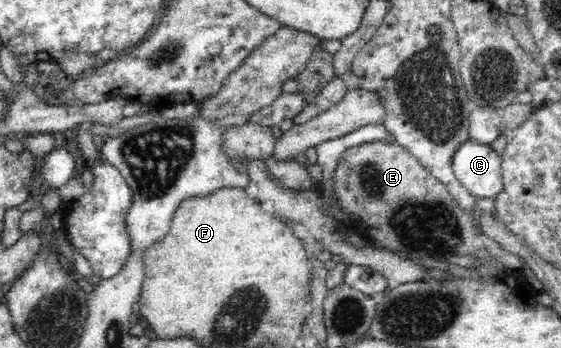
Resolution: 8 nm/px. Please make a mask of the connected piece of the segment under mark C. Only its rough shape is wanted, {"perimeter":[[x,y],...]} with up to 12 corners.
{"perimeter":[[468,139],[453,156],[453,171],[478,198],[503,187],[502,156]]}

